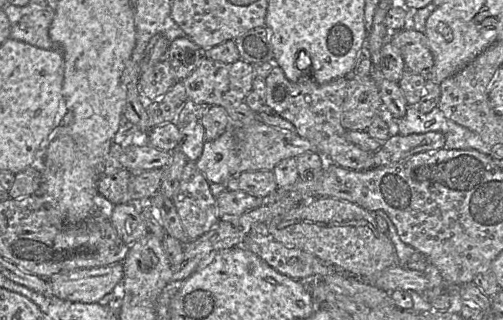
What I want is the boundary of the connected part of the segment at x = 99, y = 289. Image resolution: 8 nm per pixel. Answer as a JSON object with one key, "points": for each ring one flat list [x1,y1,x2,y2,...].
{"points":[[123,263,61,272,48,280,53,296,79,303,97,303,122,282]]}

